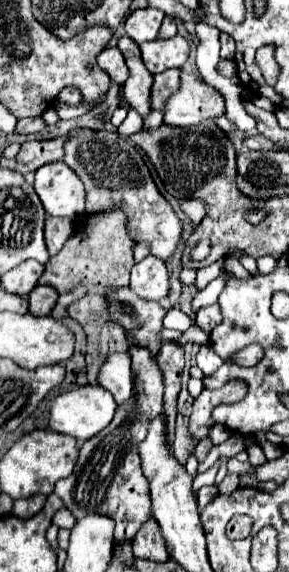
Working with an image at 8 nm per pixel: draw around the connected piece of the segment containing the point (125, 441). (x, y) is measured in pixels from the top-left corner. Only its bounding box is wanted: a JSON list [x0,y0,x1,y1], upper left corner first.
[54,340,164,544]

